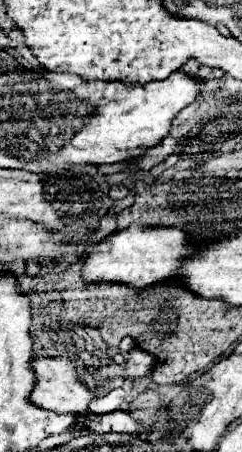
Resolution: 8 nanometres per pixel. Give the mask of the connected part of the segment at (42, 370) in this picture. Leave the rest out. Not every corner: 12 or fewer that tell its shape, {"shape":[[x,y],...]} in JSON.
{"shape":[[69,358],[33,362],[31,402],[91,414],[95,388]]}

